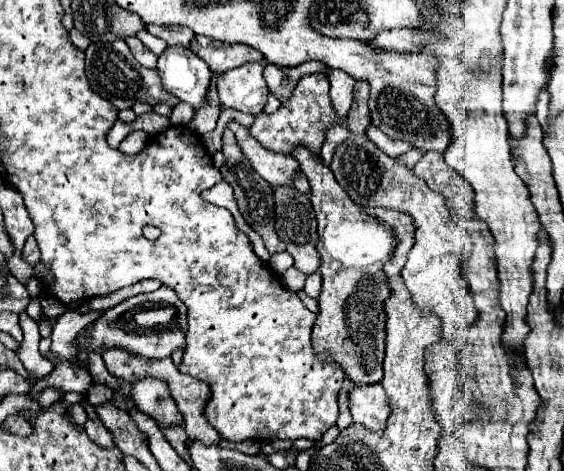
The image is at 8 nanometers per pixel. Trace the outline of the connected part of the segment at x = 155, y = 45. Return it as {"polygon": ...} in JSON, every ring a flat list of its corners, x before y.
{"polygon":[[139,31,137,37,141,39,141,43,143,43,149,51,153,51,157,56,161,55,161,51,165,51,165,47,167,47,167,43,165,43,163,39,157,39,157,37,153,37,153,35,147,33,147,31]]}

